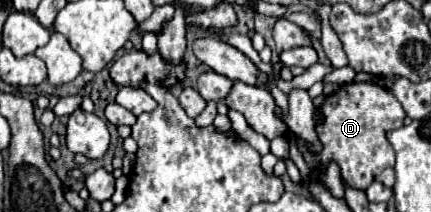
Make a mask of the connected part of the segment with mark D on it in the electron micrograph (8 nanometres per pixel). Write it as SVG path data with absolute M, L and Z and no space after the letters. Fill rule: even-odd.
M349 82L339 86L335 94L329 94L319 108L321 124L315 126L321 150L311 152L307 142L297 140L297 148L303 154L307 166L311 170L319 170L325 174L331 162L339 164L341 180L355 188L365 190L375 176L387 166L395 166L395 152L387 140L387 132L393 128L401 128L405 120L405 110L391 90L381 88L377 82Z

